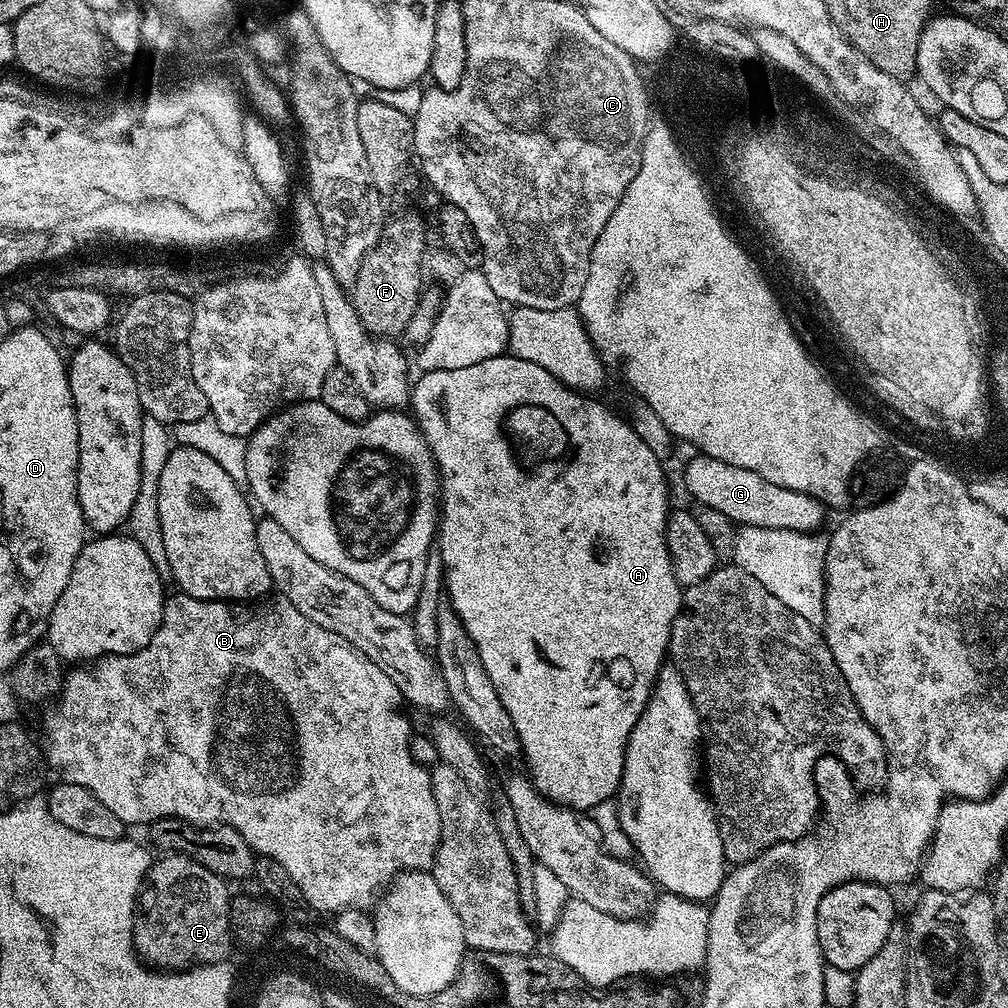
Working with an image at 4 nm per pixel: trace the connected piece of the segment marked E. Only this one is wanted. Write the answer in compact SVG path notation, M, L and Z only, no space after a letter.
M164 854L148 869L141 887L138 907L132 922L132 944L145 964L156 970L187 970L197 967L197 960L212 960L227 951L227 924L225 923L225 891L230 887L214 870L206 870L188 856Z

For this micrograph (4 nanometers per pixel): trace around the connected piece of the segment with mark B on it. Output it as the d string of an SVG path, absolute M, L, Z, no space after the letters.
M175 595L165 599L162 622L145 648L129 656L106 656L91 666L73 667L76 669L65 675L60 695L44 716L44 732L48 735L46 760L60 771L59 779L90 790L126 826L147 826L153 820L171 818L197 826L238 830L257 856L274 858L286 869L290 878L298 882L303 903L316 912L371 909L382 890L400 873L431 869L440 841L438 802L434 802L431 771L412 760L412 724L404 713L406 701L398 686L346 638L318 626L318 622L310 622L285 596L277 595L276 600L268 598L263 602L229 602Z

